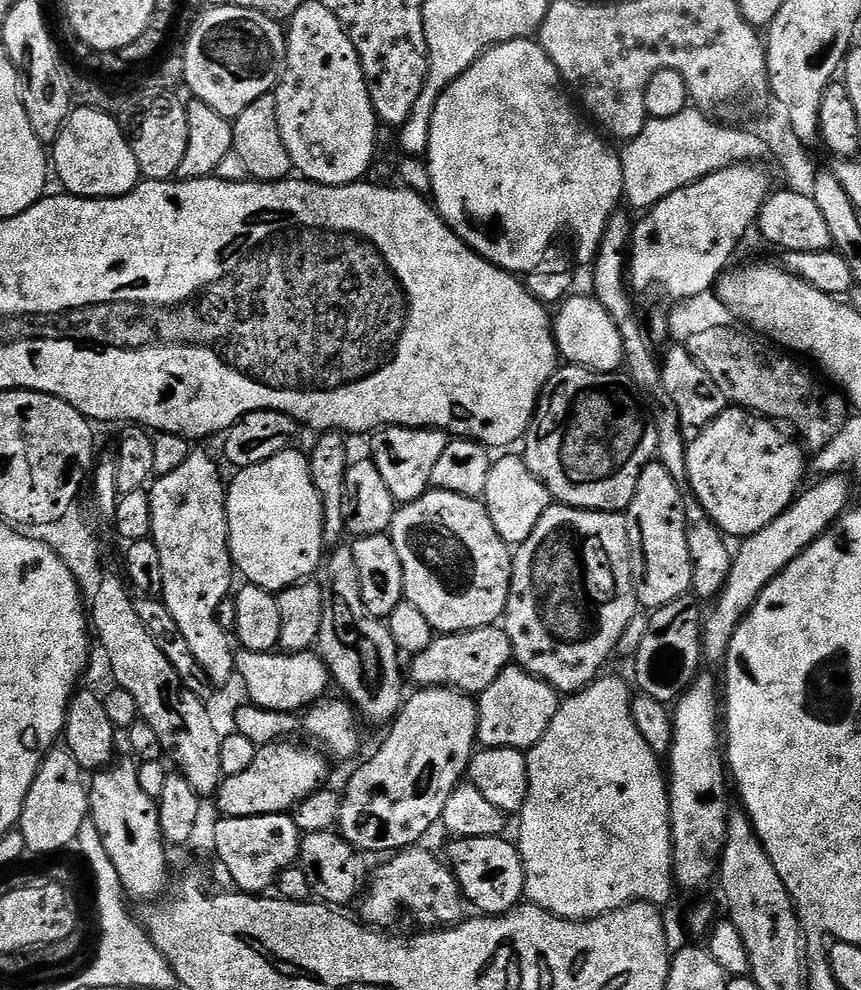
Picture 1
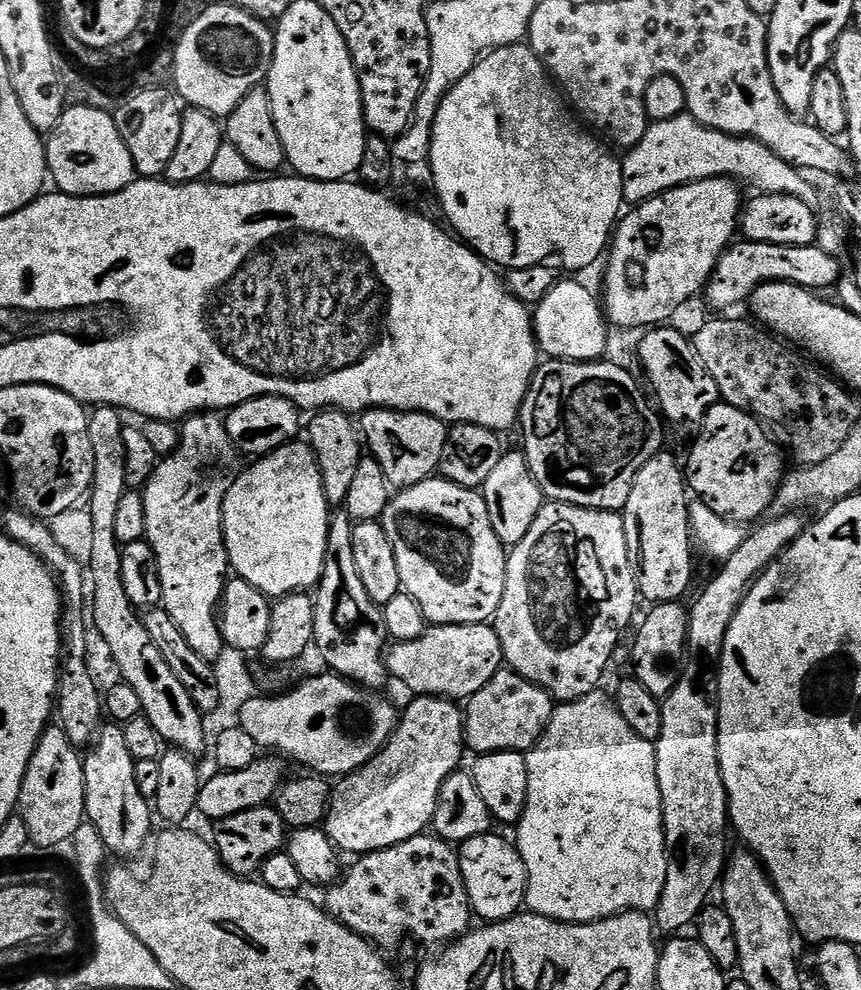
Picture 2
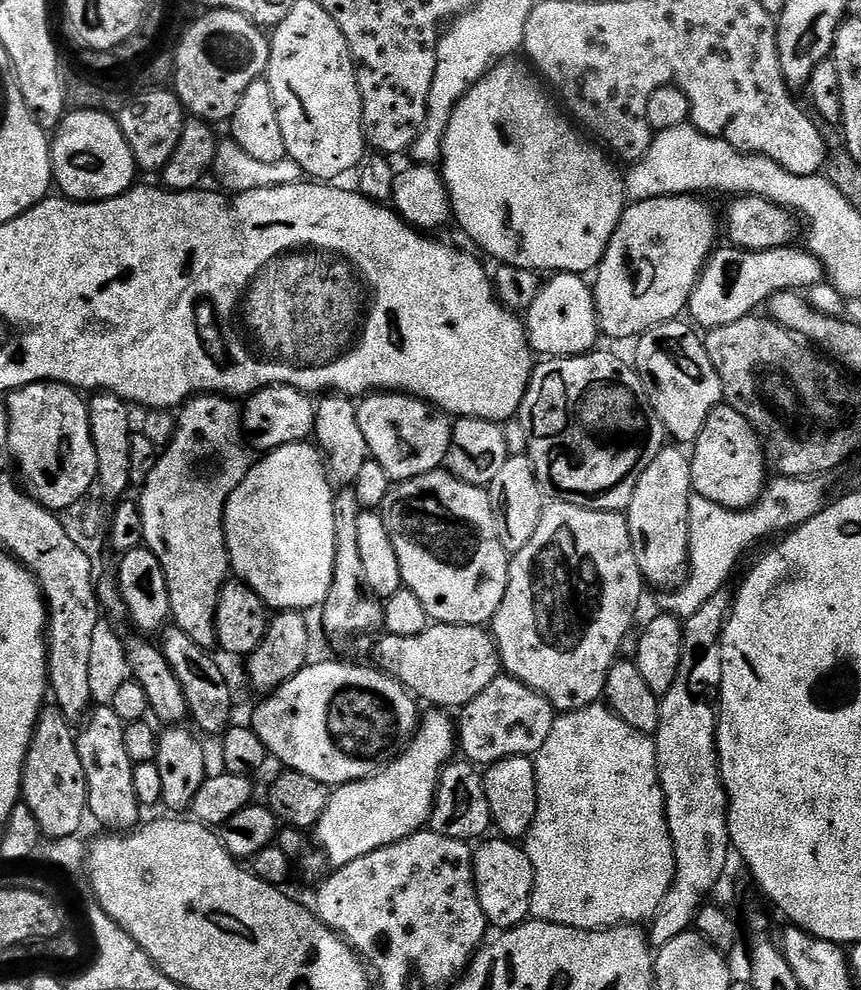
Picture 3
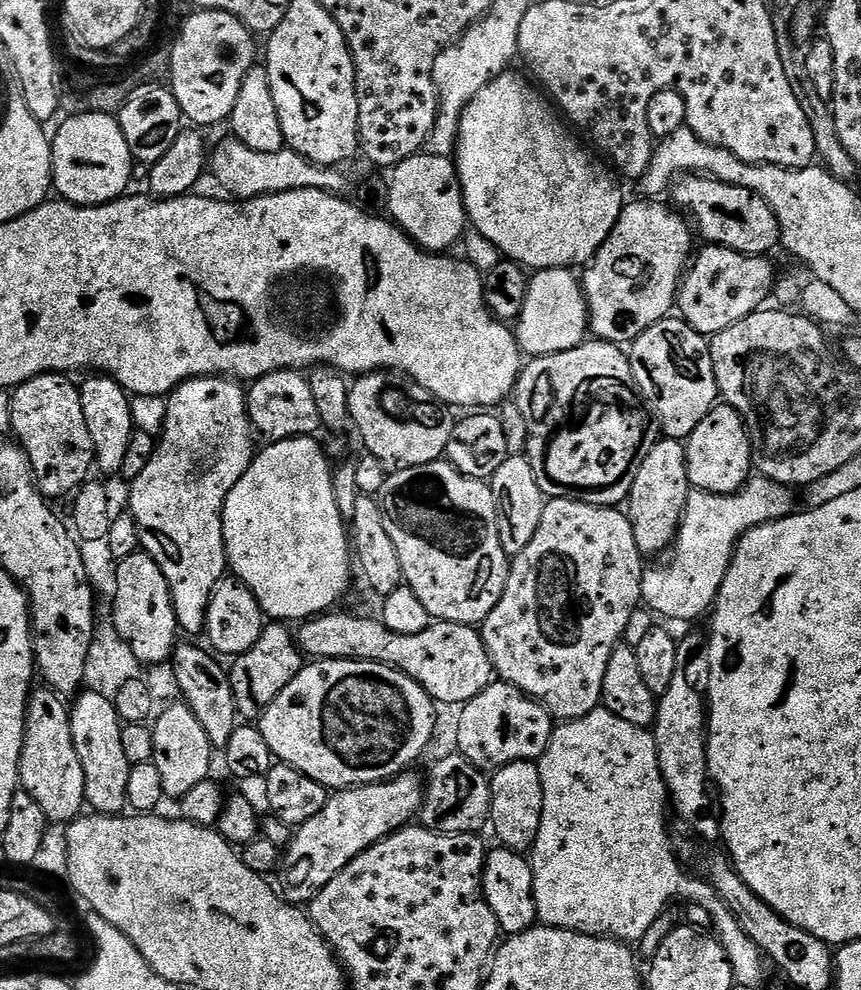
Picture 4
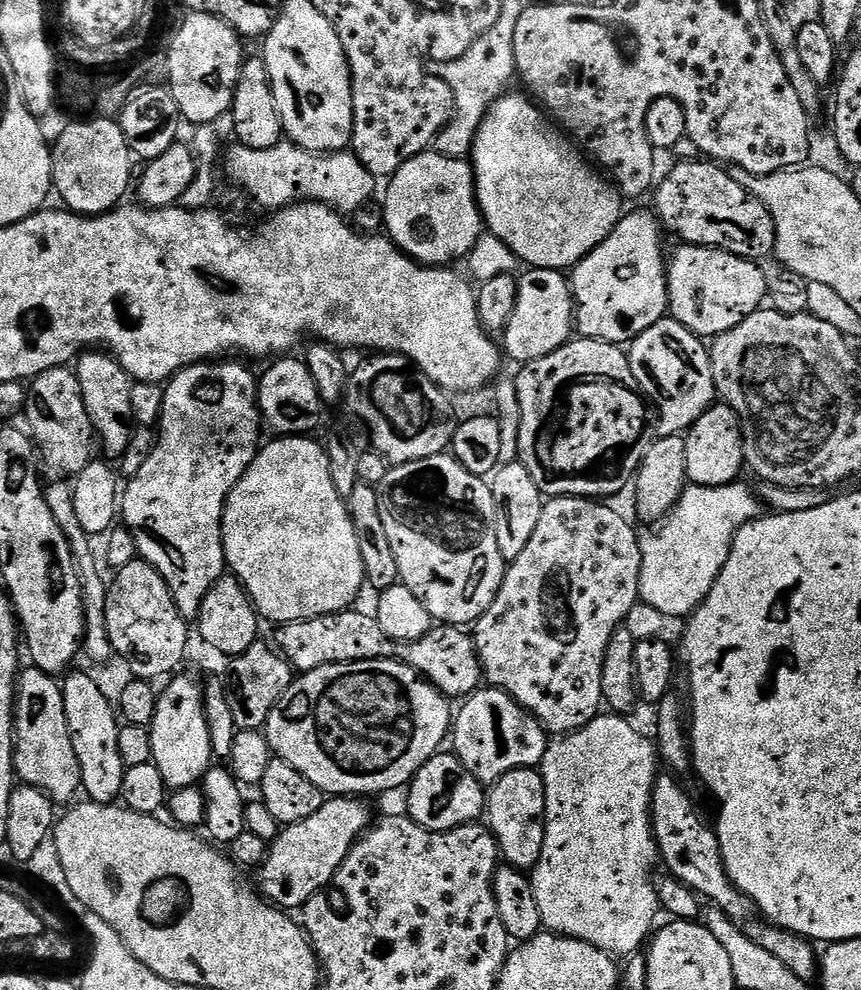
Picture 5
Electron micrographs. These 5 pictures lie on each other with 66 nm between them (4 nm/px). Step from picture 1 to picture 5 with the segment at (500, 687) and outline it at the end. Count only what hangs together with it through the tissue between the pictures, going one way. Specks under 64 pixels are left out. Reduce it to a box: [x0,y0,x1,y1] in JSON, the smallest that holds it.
[450,686,550,785]

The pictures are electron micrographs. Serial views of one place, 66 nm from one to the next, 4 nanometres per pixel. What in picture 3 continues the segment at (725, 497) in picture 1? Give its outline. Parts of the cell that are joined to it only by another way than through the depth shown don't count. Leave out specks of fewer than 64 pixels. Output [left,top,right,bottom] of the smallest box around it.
[690,406,766,509]

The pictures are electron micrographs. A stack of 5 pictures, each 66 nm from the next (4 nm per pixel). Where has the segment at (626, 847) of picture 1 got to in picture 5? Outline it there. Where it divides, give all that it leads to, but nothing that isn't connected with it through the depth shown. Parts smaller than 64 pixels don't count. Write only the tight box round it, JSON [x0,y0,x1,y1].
[530,714,661,958]

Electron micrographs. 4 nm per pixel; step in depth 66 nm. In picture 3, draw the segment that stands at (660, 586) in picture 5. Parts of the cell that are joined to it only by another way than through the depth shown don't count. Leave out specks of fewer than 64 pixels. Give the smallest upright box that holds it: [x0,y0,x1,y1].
[660,475,826,620]

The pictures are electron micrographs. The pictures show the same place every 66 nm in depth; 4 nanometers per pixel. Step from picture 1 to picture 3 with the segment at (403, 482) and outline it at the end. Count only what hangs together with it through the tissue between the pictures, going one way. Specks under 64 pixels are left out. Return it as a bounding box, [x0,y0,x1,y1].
[356,390,453,481]

